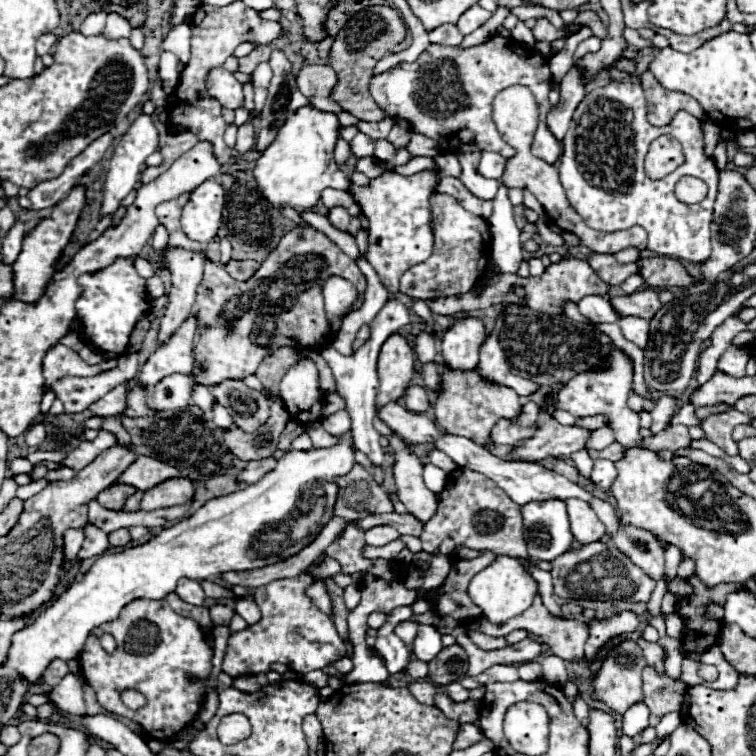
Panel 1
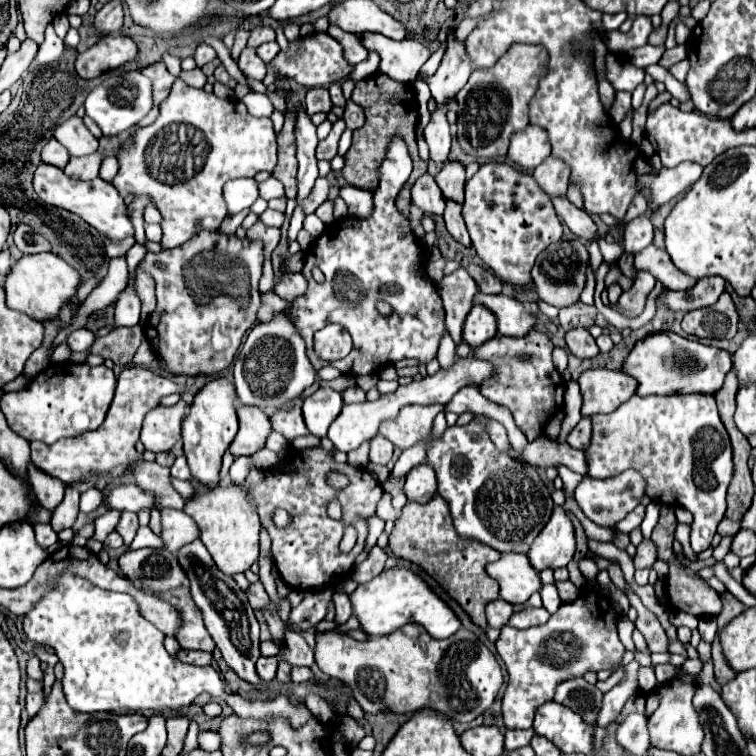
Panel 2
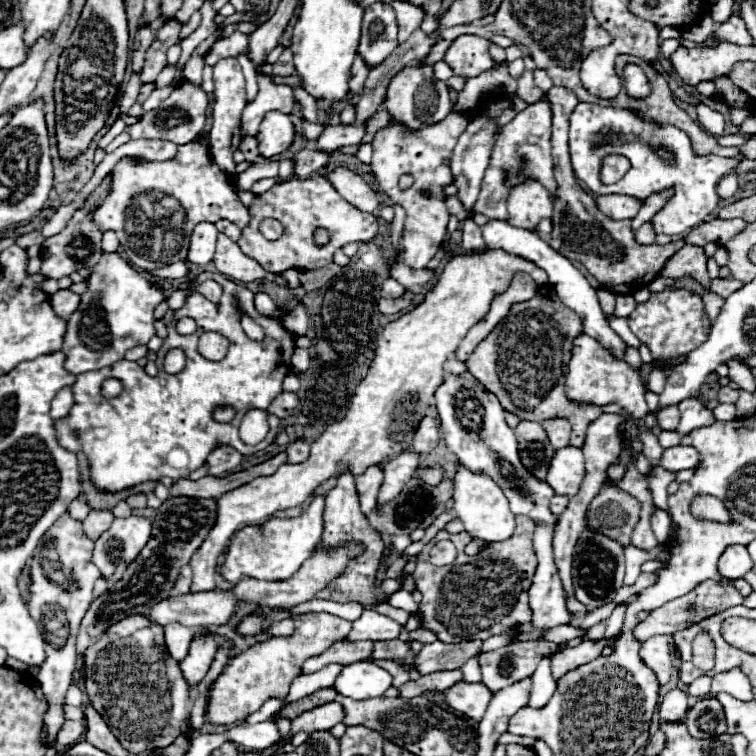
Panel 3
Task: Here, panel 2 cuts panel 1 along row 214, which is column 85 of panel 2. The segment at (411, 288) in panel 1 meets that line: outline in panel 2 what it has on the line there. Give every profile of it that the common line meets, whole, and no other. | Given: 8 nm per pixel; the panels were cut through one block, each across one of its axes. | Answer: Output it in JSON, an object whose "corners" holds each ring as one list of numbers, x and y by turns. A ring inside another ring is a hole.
{"corners":[[128,366,120,372,118,376,118,386,116,394,112,400,112,406,108,410,108,416,104,424,98,430,84,432,76,438,64,438,58,440,56,444,44,444,44,442,30,442,32,448,32,462,48,472,50,476,62,480,64,484,72,484,74,480,82,476,112,476,114,480,124,476,128,466,136,460,142,460,142,454,136,450,136,442,140,440,140,430,142,430,142,420,144,416,160,406,160,398,174,394,174,392,184,392,186,386,174,384,168,376,162,376,158,372,150,372,148,368,142,366]]}

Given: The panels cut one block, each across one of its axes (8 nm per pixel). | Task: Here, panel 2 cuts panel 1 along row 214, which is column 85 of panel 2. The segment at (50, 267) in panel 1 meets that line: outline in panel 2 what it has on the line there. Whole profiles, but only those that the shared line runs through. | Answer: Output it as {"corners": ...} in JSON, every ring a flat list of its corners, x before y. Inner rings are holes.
{"corners":[[104,36,86,52,80,52,76,58,76,72,84,80,98,78,102,72,122,66,128,60,134,60,138,48,128,36]]}

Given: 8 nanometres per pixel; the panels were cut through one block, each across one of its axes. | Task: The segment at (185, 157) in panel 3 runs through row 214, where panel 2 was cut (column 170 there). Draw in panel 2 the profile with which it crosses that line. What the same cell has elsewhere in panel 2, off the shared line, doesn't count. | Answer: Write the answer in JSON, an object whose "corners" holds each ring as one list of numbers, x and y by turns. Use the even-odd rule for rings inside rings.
{"corners":[[180,78,174,82,168,98,160,104,160,118,146,126,146,128,138,128,132,136,132,144,130,146,122,146,118,152,116,152,116,158,118,158,118,164,120,164,120,170,116,174,116,178,112,180,112,184,116,188,160,188,160,212,166,220,166,248,178,248,180,244,184,244,186,240,190,240,198,226,202,228,208,228,208,230,218,230,222,220,227,215,227,208,223,198,223,186,228,180,234,180,234,178,252,178,256,172,260,170,268,170,272,172,274,166,276,166,276,134,274,134,274,128,272,128,272,120,270,118,254,118,248,114,246,106,238,100,220,100,216,94,208,94,204,90,198,90,198,88,192,88,188,86,186,82,182,82]]}

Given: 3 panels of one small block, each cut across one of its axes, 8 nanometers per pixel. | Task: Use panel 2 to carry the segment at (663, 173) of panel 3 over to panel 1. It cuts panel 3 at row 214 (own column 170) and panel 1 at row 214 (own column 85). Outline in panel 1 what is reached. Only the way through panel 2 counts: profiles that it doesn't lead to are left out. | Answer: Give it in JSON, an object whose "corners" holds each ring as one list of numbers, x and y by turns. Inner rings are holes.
{"corners":[[610,82,608,86,594,88,580,102,562,140,562,148,564,152,558,168,562,186,570,206,590,228,616,232,642,226,648,232,648,250,652,252,682,258,692,264,704,264,710,258,710,224,718,188,718,168,704,154,698,118,682,110,668,126,652,126,646,120,646,98,642,88,630,82],[694,128,698,130,698,140,694,138],[662,134,670,134,682,144,686,164,674,170,672,176,650,180,644,174,644,154,650,142],[682,176,702,178,708,184,706,200,698,204,678,202,674,196,674,186]]}

